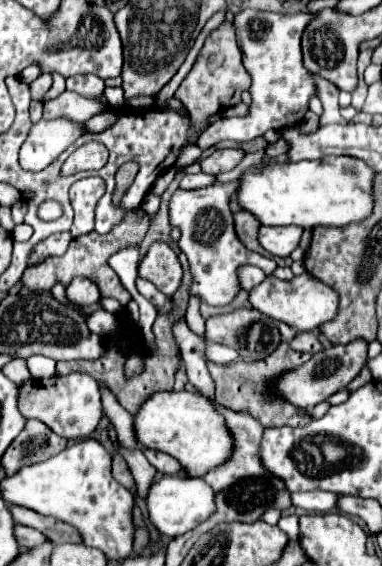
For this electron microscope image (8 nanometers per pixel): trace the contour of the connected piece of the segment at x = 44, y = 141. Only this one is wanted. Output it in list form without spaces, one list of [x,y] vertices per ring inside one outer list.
[[[42,119],[30,129],[28,139],[20,147],[20,167],[26,171],[42,171],[80,135],[84,135],[82,123],[70,123],[68,119]]]

